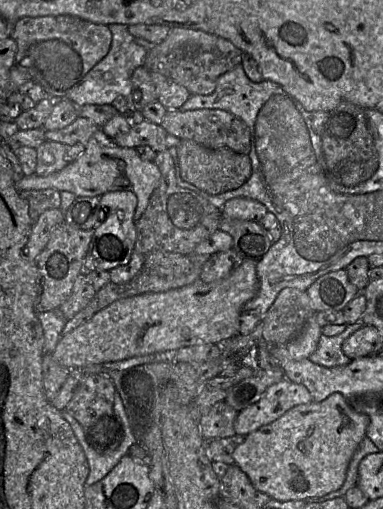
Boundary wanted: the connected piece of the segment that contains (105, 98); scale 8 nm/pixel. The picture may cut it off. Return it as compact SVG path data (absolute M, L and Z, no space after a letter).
M111 24L108 26L112 33L112 45L108 54L93 67L77 86L66 94L66 97L79 108L86 104L112 105L118 96L124 96L125 91L130 88L133 71L137 67L145 65L148 51L136 43L135 37L128 31L128 26L123 24Z

